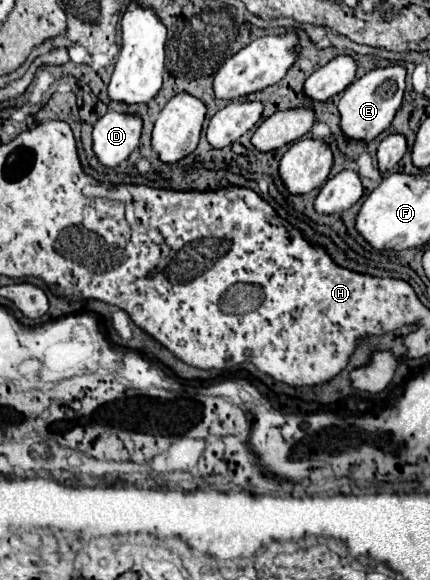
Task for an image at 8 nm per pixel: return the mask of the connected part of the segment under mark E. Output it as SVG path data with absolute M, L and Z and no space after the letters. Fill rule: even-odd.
M388 66L388 68L376 68L364 74L362 78L354 80L342 94L338 102L340 112L340 132L344 138L354 142L372 142L380 132L384 132L390 122L394 120L396 110L402 104L404 96L404 78L406 70L402 66Z

